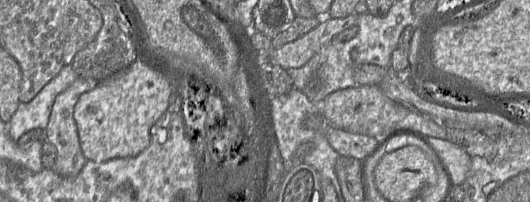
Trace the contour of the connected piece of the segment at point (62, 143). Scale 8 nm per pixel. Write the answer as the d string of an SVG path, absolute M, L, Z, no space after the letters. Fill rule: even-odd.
M77 77L54 100L45 135L46 140L56 147L56 160L52 170L61 177L76 176L87 162L80 147L73 112L79 97L95 88L98 83Z

